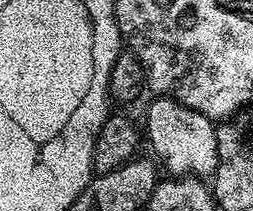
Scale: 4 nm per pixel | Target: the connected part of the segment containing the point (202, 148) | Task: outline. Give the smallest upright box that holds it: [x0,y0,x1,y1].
[144,96,218,177]

